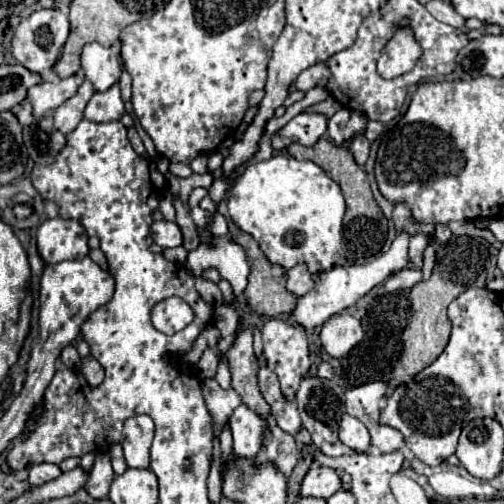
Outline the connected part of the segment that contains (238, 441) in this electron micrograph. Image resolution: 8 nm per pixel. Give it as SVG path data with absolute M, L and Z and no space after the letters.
M240 404L230 416L230 430L234 436L234 454L254 458L262 448L262 440L268 428L268 420L258 412Z

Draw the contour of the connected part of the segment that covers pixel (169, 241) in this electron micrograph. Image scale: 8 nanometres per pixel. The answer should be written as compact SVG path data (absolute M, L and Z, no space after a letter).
M168 220L154 222L154 226L150 230L152 230L154 242L160 248L176 248L176 246L182 246L182 230L180 230L180 226L176 222L168 222Z

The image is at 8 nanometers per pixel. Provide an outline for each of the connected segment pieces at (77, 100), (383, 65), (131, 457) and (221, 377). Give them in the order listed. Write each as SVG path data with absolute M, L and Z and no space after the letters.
M84 80L84 84L78 88L76 96L66 100L54 112L54 128L60 130L62 134L68 134L70 130L74 130L74 126L78 126L78 122L84 118L84 108L90 102L92 94L94 94L92 84L88 80Z
M396 30L388 44L382 48L378 60L378 74L386 80L398 78L414 68L418 58L422 56L422 48L416 42L410 30Z
M134 416L124 422L122 450L128 468L150 468L150 444L154 436L154 422L150 416Z
M220 362L218 372L216 372L214 378L216 378L216 382L220 384L220 388L224 388L224 390L230 388L230 384L232 384L232 376L230 376L230 370L228 370L228 364L226 364L226 362Z

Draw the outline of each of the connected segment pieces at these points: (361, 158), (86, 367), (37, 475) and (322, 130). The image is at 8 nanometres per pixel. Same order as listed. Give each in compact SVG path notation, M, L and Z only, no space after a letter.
M358 134L358 138L354 138L354 140L352 140L352 146L350 146L350 150L352 150L352 154L354 154L356 162L358 162L360 166L364 166L364 164L366 164L366 160L368 160L370 142L364 138L364 134Z
M92 356L82 358L82 368L80 370L82 370L84 378L90 382L90 386L98 386L104 380L104 370L98 364L98 360L92 358Z
M38 464L38 466L32 466L30 468L30 478L28 478L28 482L32 484L32 486L42 486L42 484L48 484L48 482L52 482L52 480L56 480L58 476L60 476L62 472L60 472L60 468L56 466L56 464Z
M302 112L272 136L272 148L280 152L292 142L298 142L302 146L314 146L326 134L326 128L328 116Z

